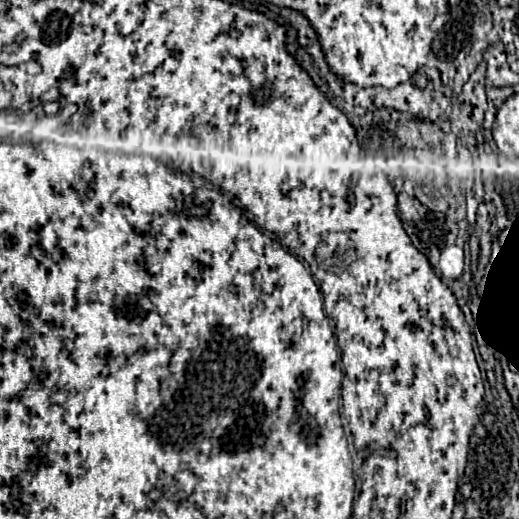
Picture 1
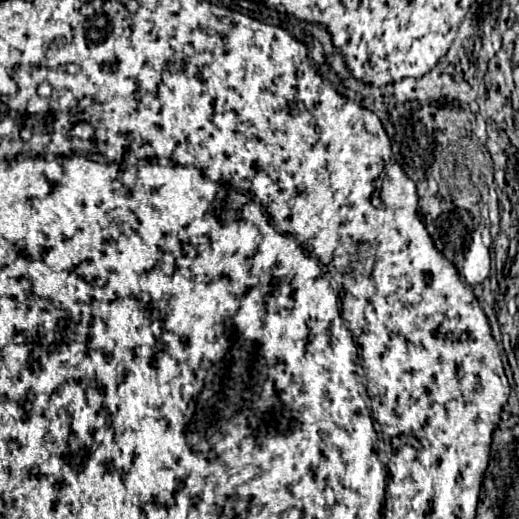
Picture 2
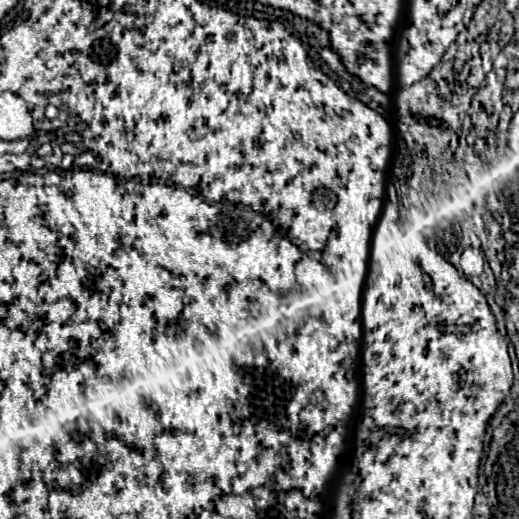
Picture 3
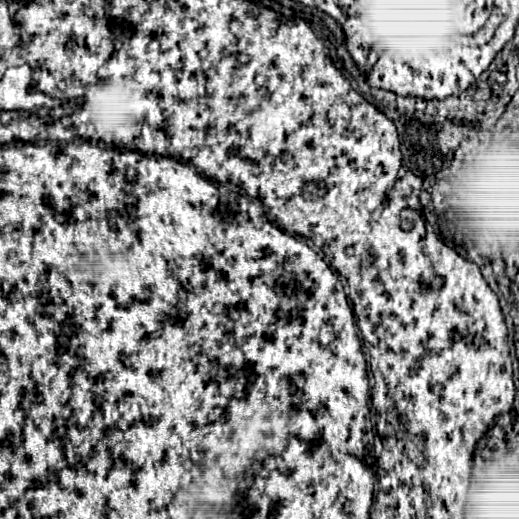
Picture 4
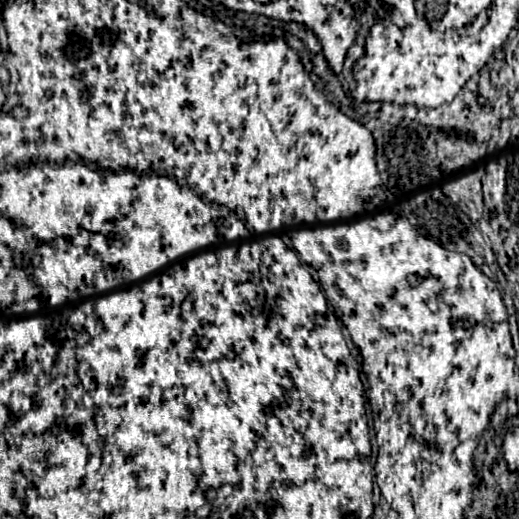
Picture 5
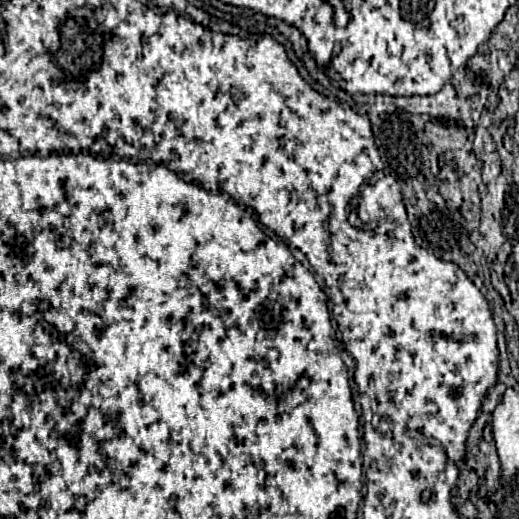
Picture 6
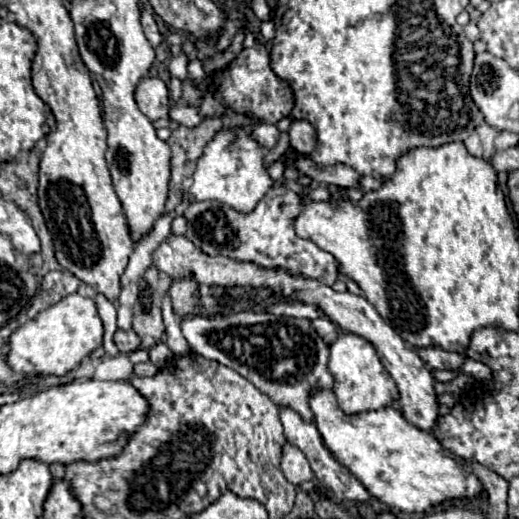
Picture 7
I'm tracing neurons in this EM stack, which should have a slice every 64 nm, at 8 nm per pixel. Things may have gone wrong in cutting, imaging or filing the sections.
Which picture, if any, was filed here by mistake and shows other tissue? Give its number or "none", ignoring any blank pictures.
7

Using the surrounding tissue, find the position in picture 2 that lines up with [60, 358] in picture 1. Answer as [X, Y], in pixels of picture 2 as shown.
[91, 352]

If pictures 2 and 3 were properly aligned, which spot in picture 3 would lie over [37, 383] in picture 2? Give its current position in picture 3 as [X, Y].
[38, 404]

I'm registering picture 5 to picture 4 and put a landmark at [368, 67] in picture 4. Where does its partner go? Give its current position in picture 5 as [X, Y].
[353, 70]

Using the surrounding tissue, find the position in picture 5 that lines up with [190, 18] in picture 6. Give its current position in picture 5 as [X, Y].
[189, 27]

